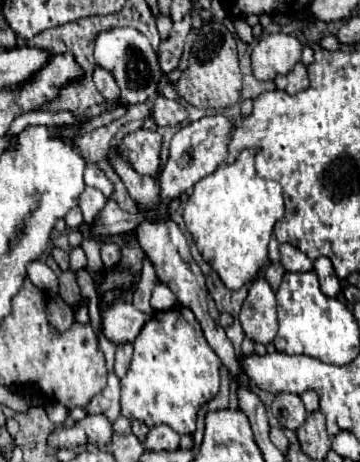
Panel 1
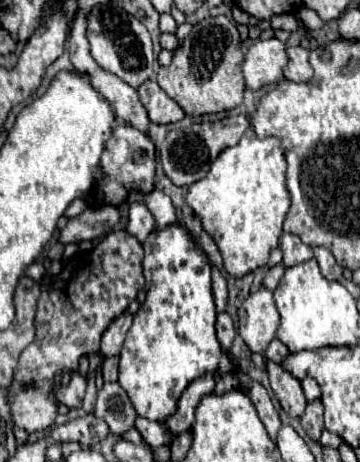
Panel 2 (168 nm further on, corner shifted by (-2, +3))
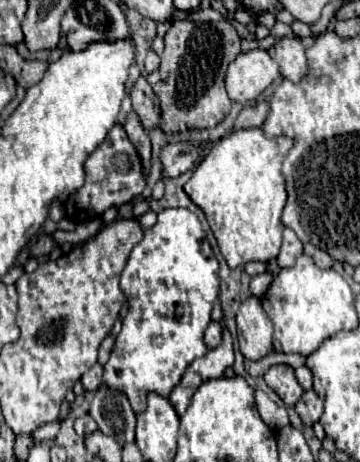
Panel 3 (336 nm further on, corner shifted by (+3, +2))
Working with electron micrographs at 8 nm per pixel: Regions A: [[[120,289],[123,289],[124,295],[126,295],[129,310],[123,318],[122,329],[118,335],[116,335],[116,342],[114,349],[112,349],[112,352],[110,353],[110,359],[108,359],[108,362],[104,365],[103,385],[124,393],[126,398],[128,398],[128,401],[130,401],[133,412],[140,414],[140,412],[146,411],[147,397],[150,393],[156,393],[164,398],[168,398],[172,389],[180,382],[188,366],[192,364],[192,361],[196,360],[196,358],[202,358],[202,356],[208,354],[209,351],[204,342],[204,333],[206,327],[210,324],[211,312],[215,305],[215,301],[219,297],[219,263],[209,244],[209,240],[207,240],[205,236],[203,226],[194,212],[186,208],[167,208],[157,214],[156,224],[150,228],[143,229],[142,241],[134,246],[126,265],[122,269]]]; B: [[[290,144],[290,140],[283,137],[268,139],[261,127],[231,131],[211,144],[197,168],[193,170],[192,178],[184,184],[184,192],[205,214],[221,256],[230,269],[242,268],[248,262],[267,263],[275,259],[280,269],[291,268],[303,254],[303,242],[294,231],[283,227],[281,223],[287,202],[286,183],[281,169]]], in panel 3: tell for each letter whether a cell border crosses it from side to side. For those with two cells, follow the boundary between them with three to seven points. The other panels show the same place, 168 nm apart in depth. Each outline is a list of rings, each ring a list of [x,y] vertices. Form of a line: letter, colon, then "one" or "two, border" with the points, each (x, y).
A: one
B: two, border (283, 227), (279, 251), (274, 258)

